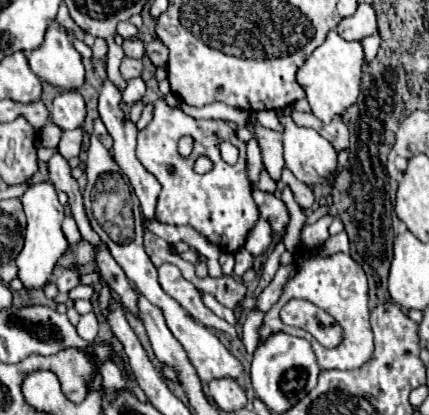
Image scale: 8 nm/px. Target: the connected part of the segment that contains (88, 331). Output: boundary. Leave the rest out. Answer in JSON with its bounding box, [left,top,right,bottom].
[76,312,98,342]

